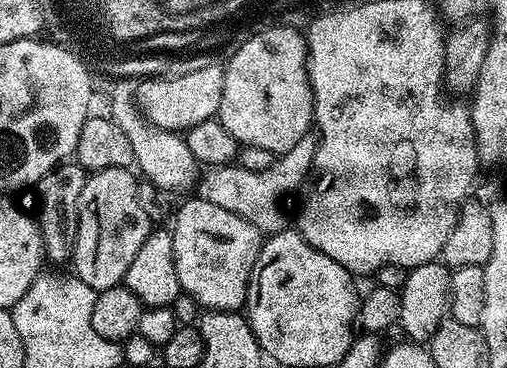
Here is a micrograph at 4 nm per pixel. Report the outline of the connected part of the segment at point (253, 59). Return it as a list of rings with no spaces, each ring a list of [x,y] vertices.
[[[271,24],[271,29],[254,33],[224,65],[224,95],[220,99],[217,120],[238,140],[239,146],[264,147],[281,155],[292,151],[300,139],[311,132],[314,125],[314,96],[310,76],[306,74],[306,38],[299,30]]]

